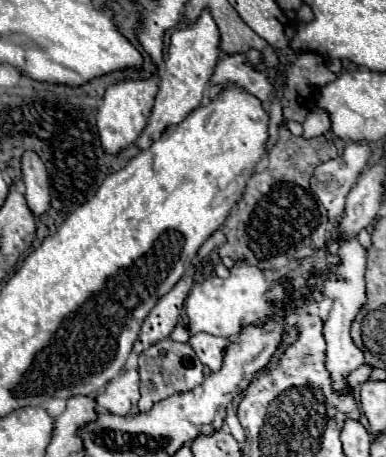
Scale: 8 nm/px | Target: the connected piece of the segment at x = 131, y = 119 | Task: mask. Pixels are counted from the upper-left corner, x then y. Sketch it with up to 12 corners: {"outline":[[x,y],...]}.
{"outline":[[157,77],[105,91],[97,113],[105,153],[139,139]]}

